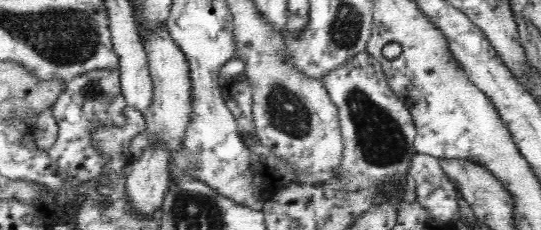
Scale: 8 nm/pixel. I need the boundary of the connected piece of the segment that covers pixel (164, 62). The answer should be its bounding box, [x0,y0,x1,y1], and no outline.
[130,25,193,162]

